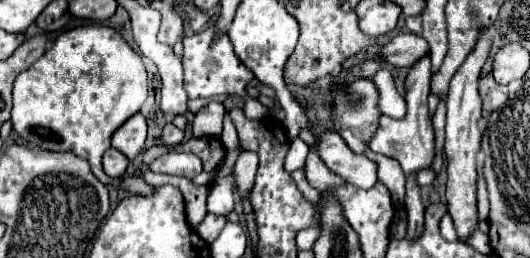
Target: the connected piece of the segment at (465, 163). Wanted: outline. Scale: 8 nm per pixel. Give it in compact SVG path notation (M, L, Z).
M491 27L479 29L479 39L469 57L457 69L449 85L447 99L447 125L445 125L445 155L447 155L447 205L455 221L455 229L461 241L465 241L477 229L477 197L475 197L475 179L477 179L477 157L481 149L481 131L477 127L481 119L481 97L479 97L479 77L481 69L489 57L491 49Z

